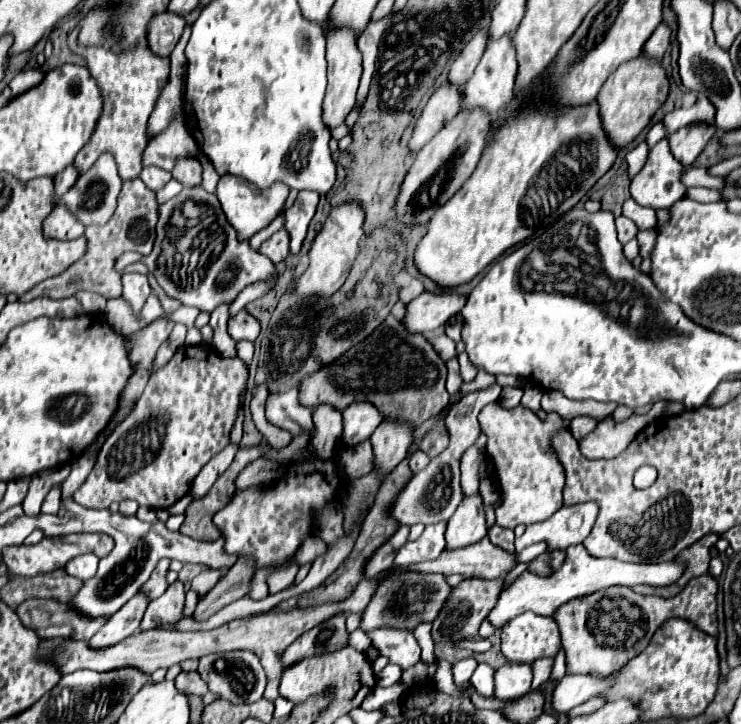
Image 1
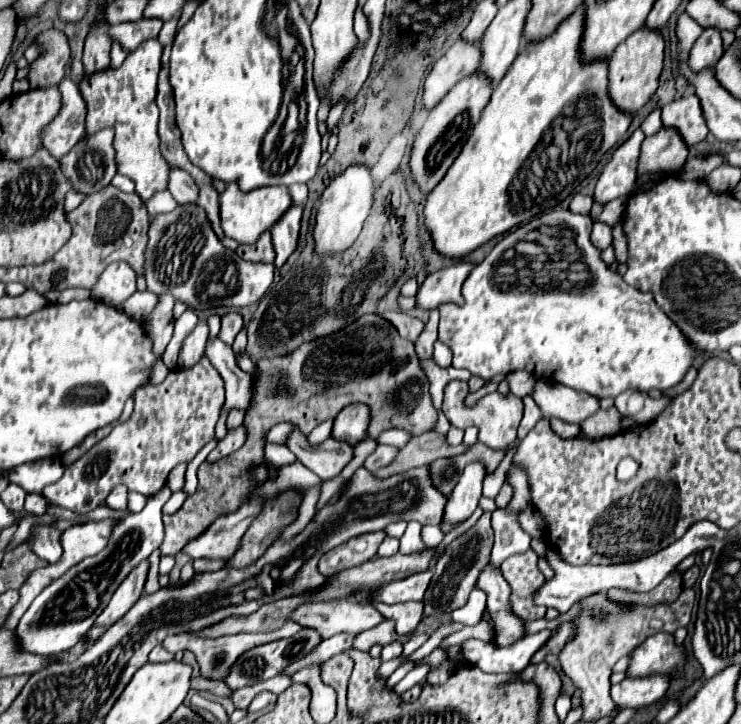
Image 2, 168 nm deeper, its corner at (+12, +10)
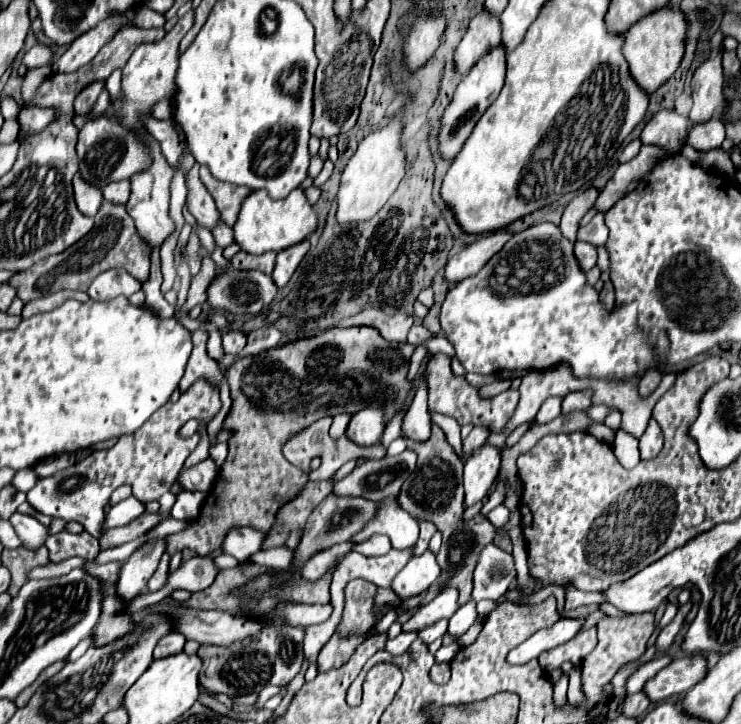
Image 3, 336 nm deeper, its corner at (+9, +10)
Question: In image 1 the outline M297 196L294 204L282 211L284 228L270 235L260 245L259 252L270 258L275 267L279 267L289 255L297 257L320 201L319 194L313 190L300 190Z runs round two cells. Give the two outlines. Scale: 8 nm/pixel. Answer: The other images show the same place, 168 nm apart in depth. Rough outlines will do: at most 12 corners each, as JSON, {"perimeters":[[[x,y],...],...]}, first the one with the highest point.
{"perimeters":[[[300,190],[282,211],[290,237],[289,255],[301,250],[320,201],[313,190]],[[282,228],[262,242],[259,252],[275,267],[289,256],[288,231]]]}

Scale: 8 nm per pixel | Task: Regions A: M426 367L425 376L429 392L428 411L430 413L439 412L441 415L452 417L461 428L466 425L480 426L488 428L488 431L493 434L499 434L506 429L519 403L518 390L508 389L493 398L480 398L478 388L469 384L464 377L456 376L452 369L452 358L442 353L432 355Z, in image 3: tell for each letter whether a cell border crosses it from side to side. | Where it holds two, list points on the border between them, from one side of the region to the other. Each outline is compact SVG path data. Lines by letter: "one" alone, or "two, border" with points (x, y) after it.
A: one

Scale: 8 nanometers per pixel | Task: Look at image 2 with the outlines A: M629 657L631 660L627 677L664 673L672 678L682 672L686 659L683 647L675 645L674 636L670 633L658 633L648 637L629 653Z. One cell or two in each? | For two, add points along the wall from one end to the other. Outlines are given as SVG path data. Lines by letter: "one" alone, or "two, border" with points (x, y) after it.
A: one

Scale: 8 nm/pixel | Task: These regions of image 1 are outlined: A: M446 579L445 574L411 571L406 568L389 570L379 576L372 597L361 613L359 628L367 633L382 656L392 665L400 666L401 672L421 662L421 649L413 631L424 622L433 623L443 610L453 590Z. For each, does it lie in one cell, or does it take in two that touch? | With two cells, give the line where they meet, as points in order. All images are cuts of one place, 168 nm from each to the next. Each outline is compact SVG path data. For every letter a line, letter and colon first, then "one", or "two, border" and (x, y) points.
A: two, border (366, 632), (379, 627), (407, 629), (412, 632)

